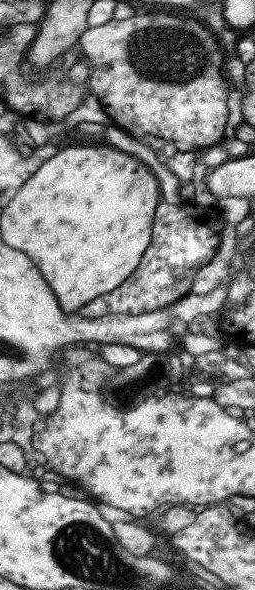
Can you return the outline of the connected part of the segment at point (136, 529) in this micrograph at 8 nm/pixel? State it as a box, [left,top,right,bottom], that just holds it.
[112,522,155,556]

